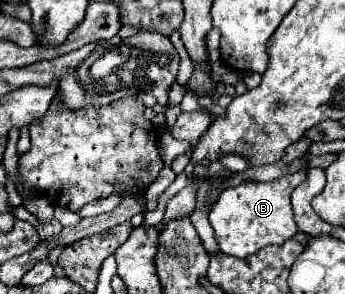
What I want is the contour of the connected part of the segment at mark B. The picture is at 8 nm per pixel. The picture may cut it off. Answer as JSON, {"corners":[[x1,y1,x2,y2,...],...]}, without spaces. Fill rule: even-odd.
{"corners":[[297,171,267,183,241,183,227,187,209,211,209,223,215,229,219,251,233,257,249,257,265,245,281,245,297,233,291,209,291,193,307,177,307,171]]}

